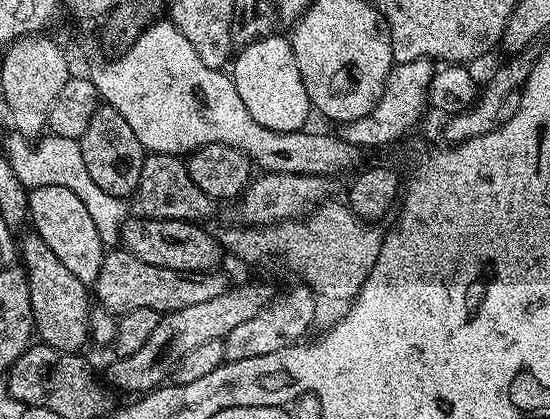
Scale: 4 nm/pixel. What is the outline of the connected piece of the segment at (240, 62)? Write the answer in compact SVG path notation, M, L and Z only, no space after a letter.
M279 33L267 35L264 39L239 48L230 63L232 84L246 105L246 113L275 131L303 131L308 119L308 111L313 110L308 100L306 85L302 85L302 73L298 73L298 61L294 61L294 49L287 38Z

